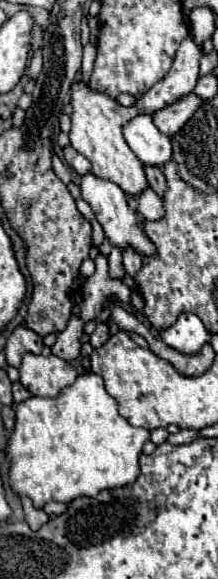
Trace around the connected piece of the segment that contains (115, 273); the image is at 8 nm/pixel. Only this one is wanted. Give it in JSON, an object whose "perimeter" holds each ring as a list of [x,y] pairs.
{"perimeter":[[[113,247],[111,253],[109,253],[109,275],[113,279],[123,279],[123,275],[125,275],[123,261],[121,261],[121,251],[117,251],[117,247]]]}

